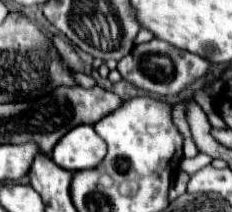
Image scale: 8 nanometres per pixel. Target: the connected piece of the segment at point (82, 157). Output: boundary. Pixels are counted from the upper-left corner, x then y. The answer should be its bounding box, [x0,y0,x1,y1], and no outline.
[53,126,107,172]

